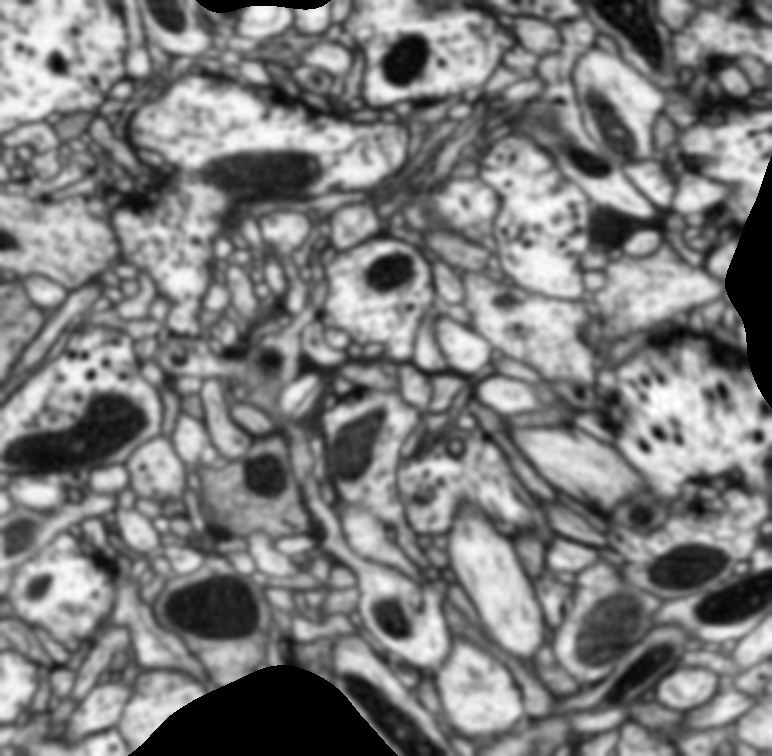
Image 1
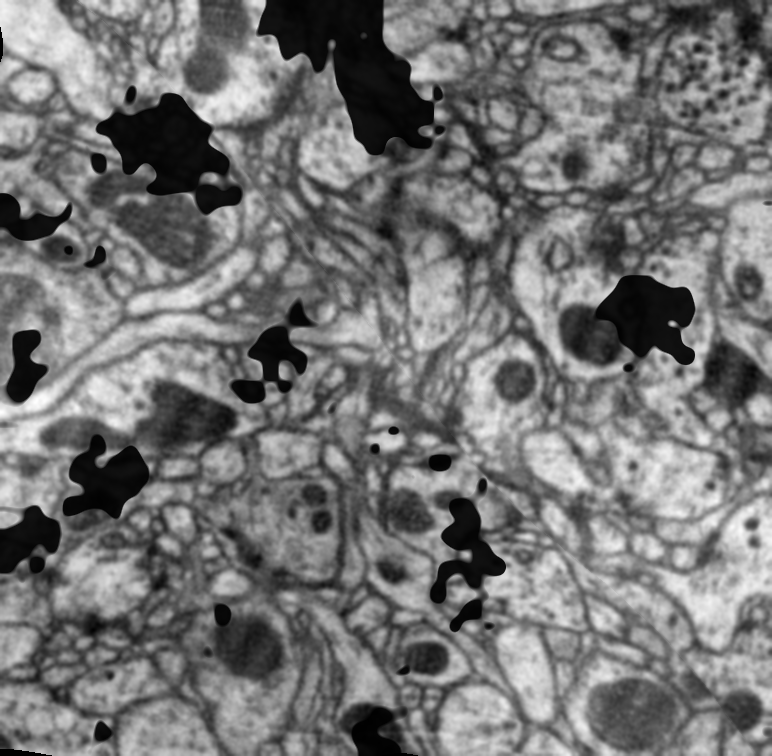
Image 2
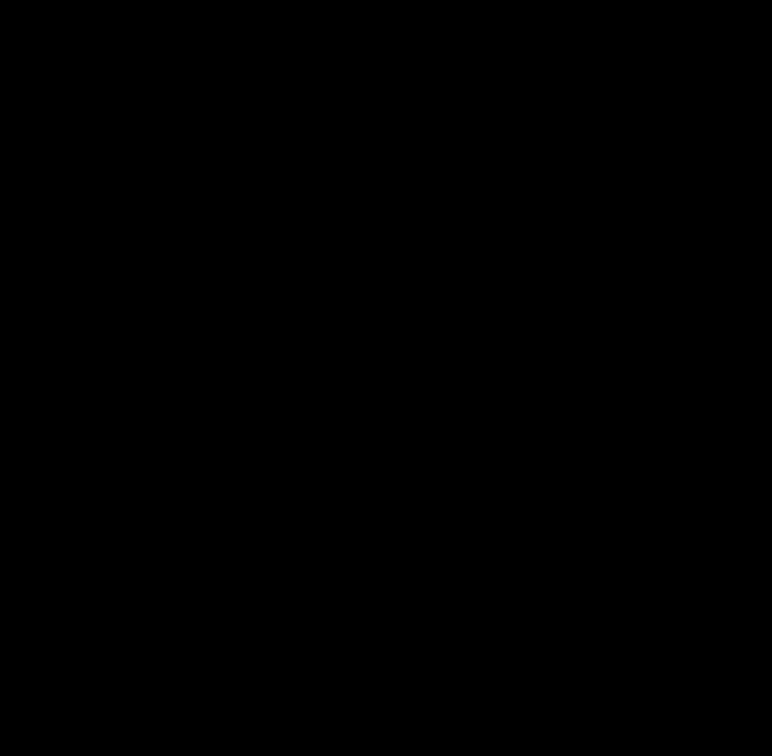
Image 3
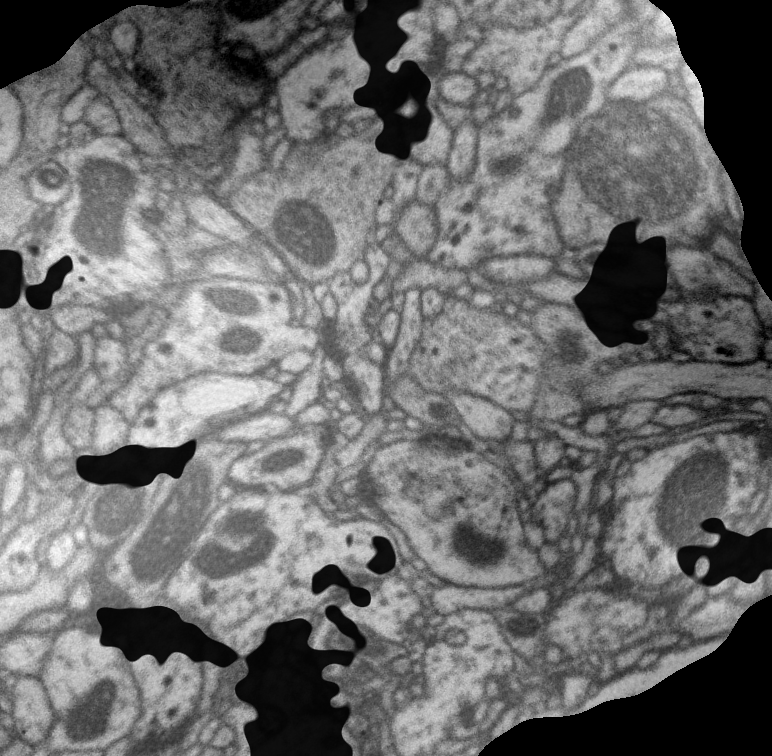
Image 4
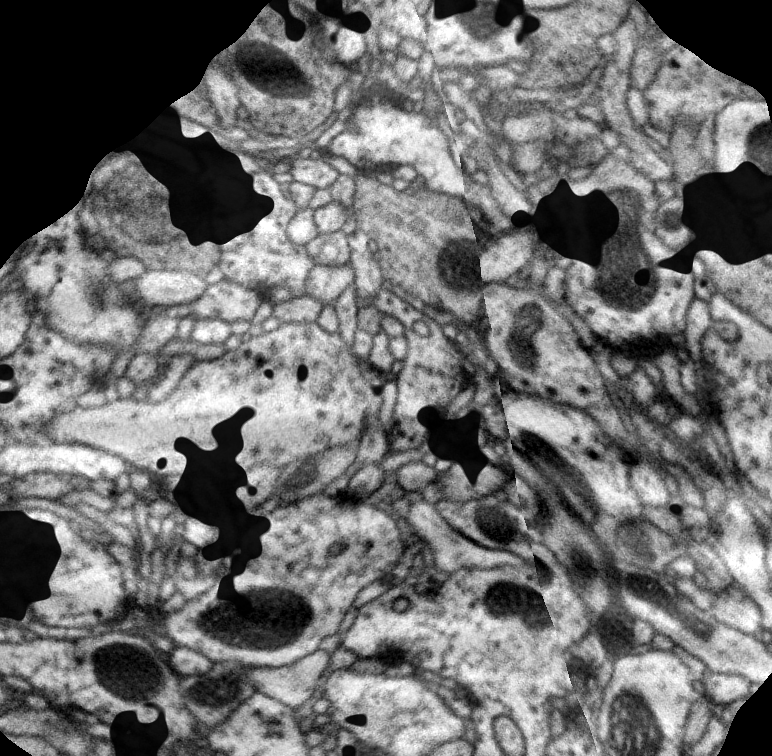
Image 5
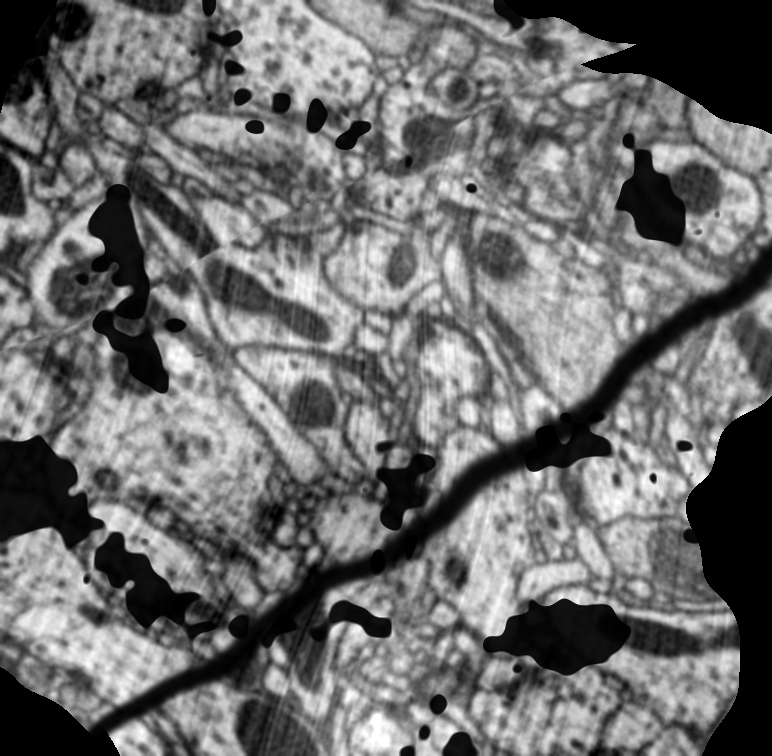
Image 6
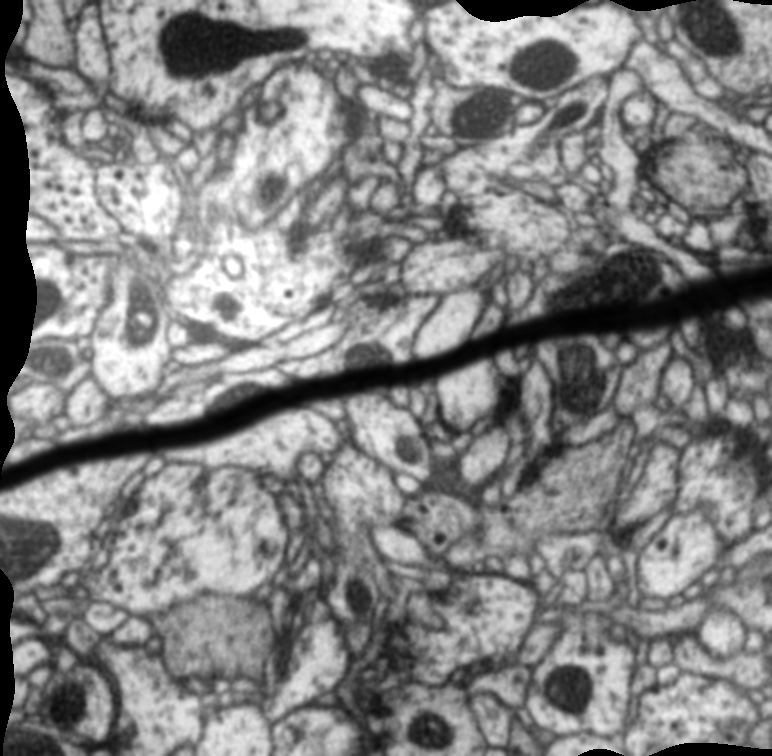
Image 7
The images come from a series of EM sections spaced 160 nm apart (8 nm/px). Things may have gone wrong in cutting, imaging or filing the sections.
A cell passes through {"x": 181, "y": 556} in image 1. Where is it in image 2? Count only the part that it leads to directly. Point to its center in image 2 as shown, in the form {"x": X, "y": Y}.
{"x": 231, "y": 584}

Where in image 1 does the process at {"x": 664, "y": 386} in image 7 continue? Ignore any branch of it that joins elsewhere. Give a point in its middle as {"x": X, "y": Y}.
{"x": 137, "y": 532}

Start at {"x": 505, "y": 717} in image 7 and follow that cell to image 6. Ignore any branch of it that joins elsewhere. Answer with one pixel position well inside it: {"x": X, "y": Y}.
{"x": 580, "y": 95}

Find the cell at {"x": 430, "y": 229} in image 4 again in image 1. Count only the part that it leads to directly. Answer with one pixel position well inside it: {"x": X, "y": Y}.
{"x": 155, "y": 473}

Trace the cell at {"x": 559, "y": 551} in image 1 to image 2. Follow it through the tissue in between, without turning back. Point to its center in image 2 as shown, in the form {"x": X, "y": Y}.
{"x": 624, "y": 651}

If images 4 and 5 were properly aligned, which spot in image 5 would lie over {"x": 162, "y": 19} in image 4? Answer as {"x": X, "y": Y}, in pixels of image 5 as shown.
{"x": 562, "y": 26}

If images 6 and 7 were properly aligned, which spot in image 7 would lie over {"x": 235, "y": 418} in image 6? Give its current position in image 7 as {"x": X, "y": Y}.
{"x": 308, "y": 322}

